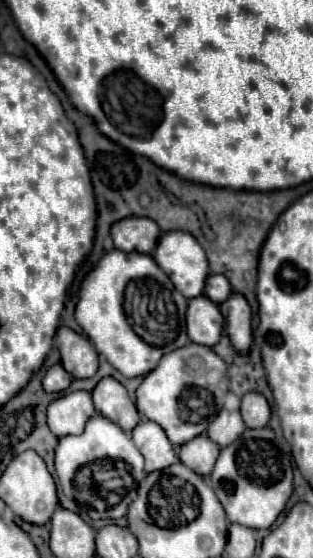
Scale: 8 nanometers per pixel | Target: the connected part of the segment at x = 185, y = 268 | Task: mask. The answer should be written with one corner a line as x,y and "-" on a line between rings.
175,230
163,234
153,258
187,300
203,294
205,280
209,276
209,264
205,250
189,232

